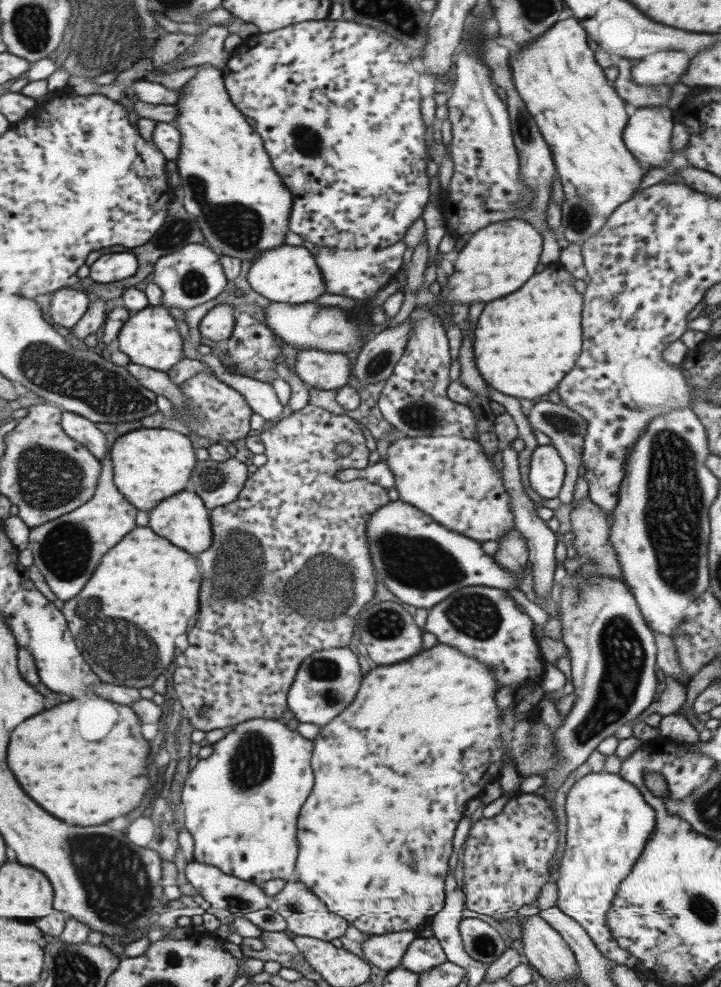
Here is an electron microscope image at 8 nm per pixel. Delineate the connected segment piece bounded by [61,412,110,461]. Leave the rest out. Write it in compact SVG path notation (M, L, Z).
M63 412L61 426L66 435L84 444L99 461L108 457L110 446L108 446L106 436L91 420L71 412Z

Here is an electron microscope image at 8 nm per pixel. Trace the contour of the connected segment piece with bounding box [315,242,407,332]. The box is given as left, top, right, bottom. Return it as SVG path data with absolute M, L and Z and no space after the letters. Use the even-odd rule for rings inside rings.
M394 242L388 248L382 250L374 250L374 248L360 248L360 250L336 250L336 248L320 248L315 257L324 285L326 285L326 292L330 294L340 295L356 299L356 306L351 312L350 319L354 319L358 325L364 325L366 331L370 332L371 325L371 309L368 307L368 300L374 297L376 292L380 291L382 287L392 282L401 270L402 256L406 250L404 242Z

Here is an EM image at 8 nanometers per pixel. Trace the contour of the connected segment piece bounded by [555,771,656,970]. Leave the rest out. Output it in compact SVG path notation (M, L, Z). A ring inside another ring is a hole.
M600 772L586 774L572 783L566 796L566 825L561 834L562 850L559 863L557 908L584 929L602 954L622 966L640 970L640 960L622 949L610 933L607 915L618 895L620 884L630 875L641 858L644 847L656 828L656 811L646 802L643 794L618 773Z

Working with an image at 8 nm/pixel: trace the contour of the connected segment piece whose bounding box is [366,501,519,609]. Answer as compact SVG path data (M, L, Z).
M401 501L390 502L370 516L366 537L376 580L384 582L401 602L417 609L430 609L456 590L468 586L487 586L505 591L519 587L516 575L486 554L480 541L448 530L429 514Z

